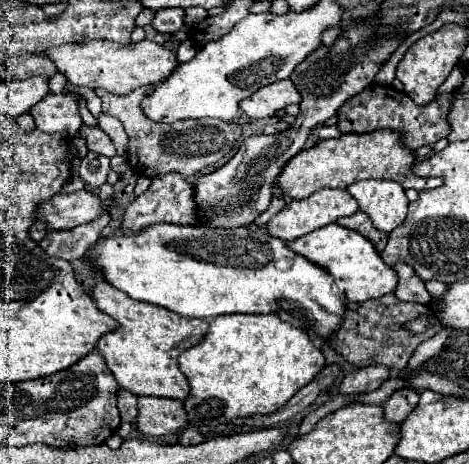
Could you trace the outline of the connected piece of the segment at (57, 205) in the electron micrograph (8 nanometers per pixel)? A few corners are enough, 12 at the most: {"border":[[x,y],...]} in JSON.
{"border":[[86,189],[38,207],[48,231],[90,223],[104,211]]}

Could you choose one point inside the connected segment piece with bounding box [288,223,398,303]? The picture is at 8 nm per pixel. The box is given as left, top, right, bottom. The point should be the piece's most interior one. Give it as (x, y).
(347, 255)

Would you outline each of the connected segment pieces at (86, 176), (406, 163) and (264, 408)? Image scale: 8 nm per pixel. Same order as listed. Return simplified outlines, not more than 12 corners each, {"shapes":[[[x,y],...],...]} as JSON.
{"shapes":[[[94,151],[80,163],[80,177],[100,187],[110,171],[110,159]],[[396,131],[346,133],[296,153],[276,179],[288,199],[412,175],[414,153]],[[274,313],[178,357],[188,427],[274,413],[324,355]]]}

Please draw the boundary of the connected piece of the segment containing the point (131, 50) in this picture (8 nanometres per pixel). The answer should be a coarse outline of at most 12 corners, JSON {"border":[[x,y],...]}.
{"border":[[80,41],[48,57],[80,87],[126,95],[180,65],[154,43]]}

